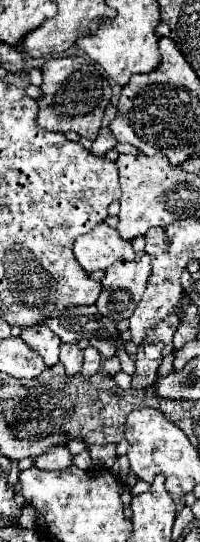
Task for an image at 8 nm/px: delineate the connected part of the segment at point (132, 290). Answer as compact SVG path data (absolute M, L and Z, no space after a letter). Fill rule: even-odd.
M143 253L139 261L117 261L109 269L105 269L105 277L101 281L103 291L97 299L97 309L101 311L101 315L115 321L131 317L133 309L141 301L149 273L151 265L147 253Z

